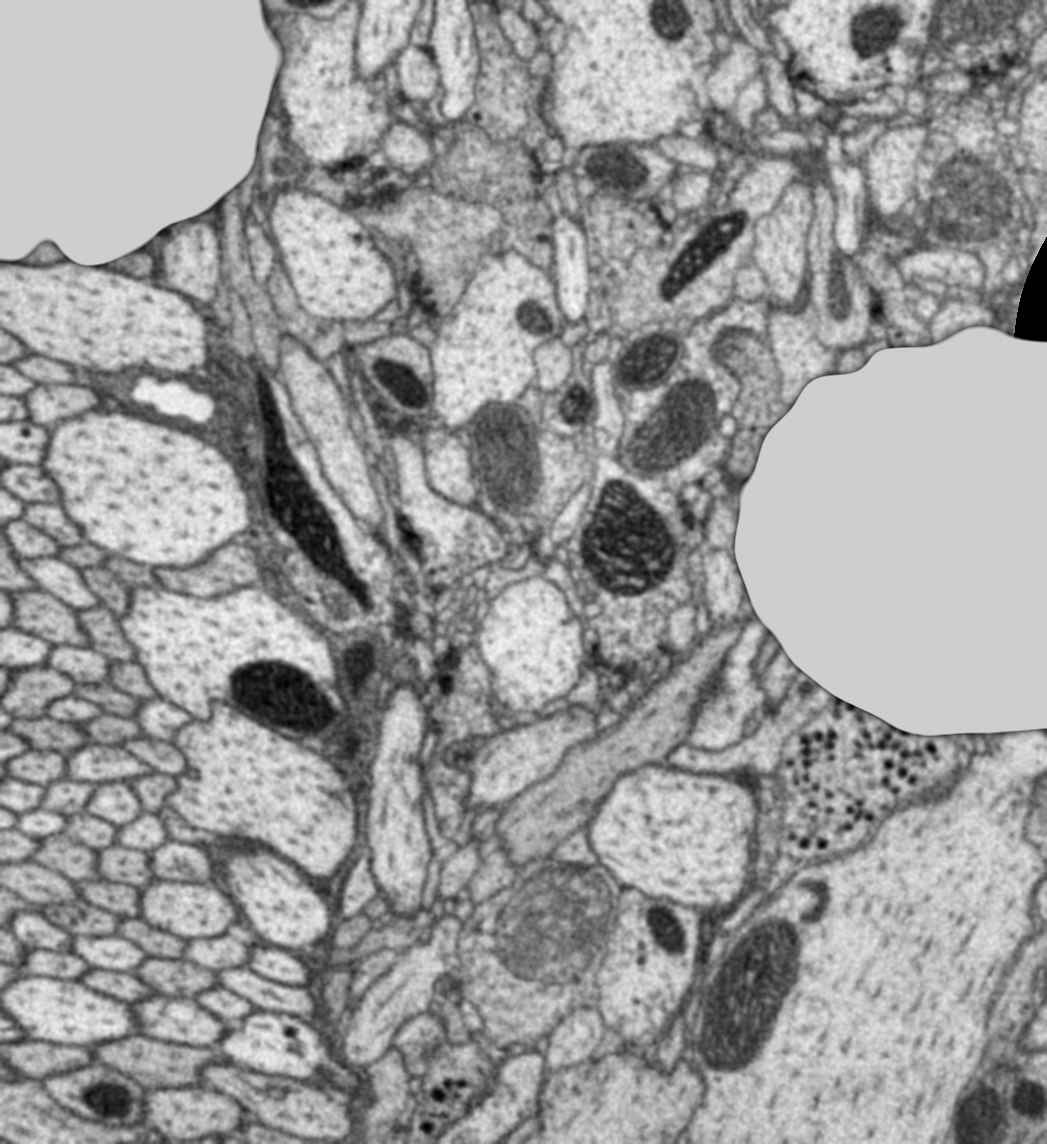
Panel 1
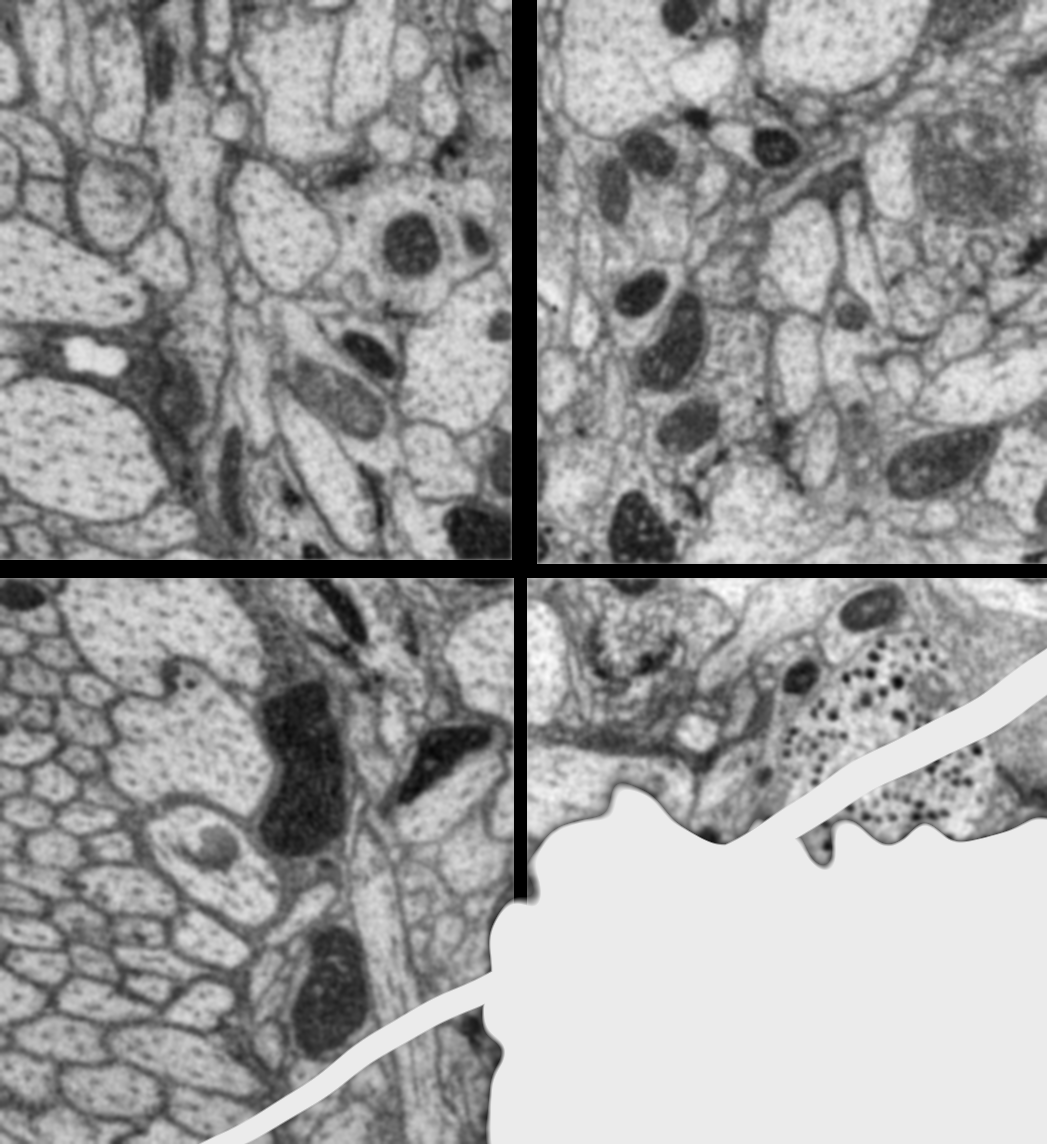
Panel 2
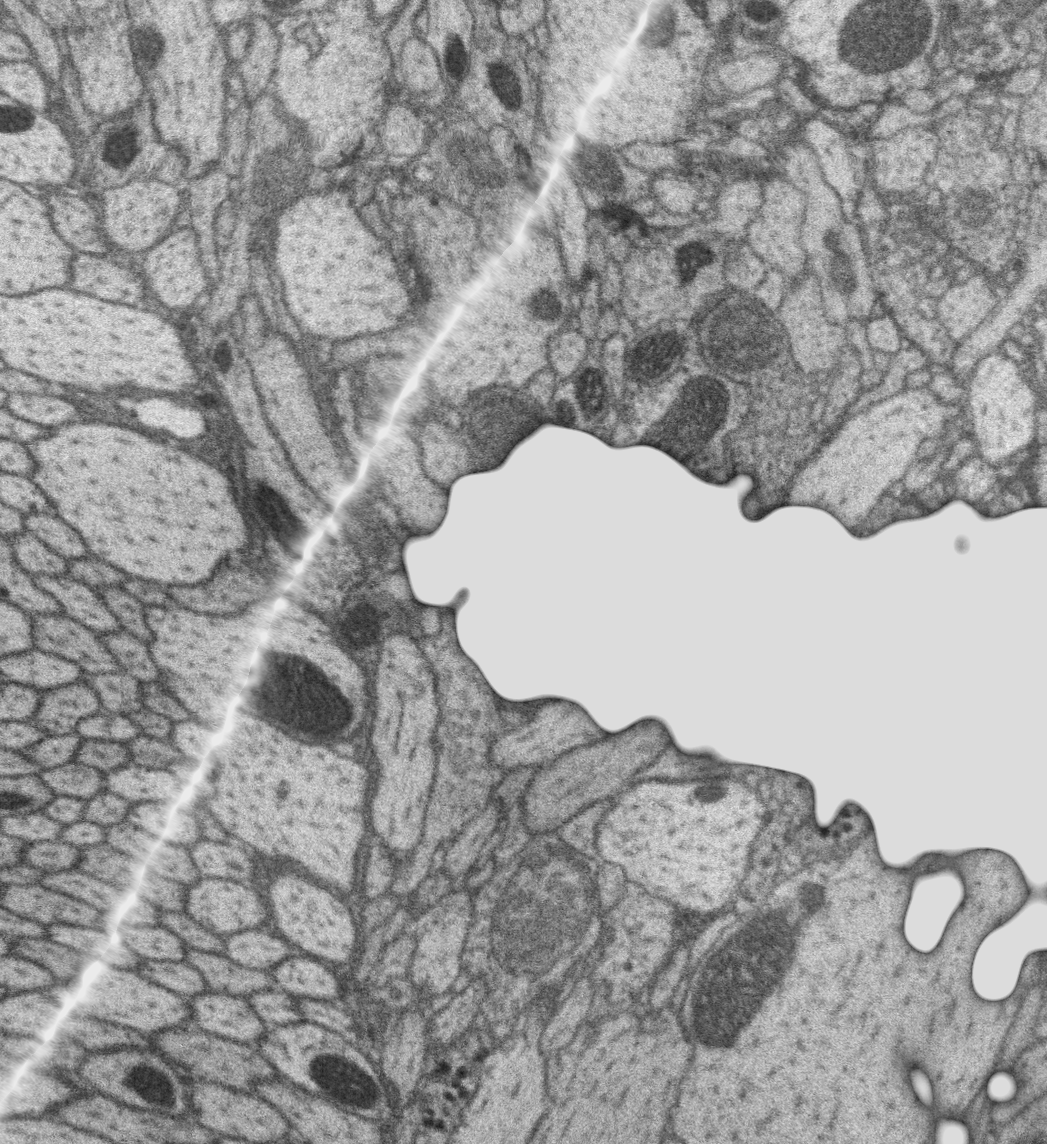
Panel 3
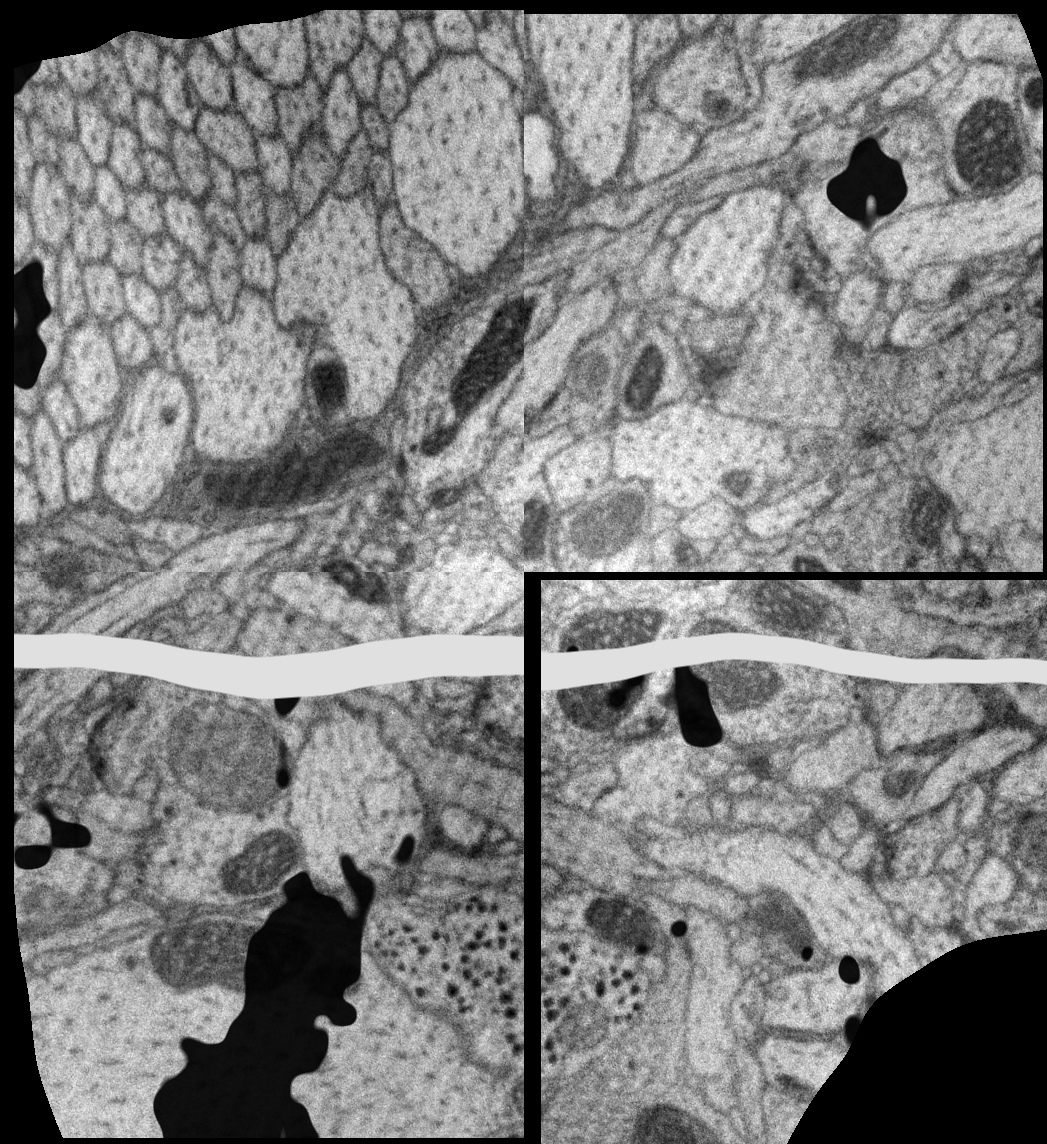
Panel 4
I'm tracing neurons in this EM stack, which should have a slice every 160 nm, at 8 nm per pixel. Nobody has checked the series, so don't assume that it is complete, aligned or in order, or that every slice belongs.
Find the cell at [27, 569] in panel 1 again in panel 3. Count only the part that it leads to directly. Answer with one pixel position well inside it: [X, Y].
[82, 603]

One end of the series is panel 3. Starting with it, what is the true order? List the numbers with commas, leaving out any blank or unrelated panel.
3, 1, 4, 2

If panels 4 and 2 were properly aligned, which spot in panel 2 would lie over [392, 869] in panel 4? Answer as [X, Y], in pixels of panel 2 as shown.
[722, 811]

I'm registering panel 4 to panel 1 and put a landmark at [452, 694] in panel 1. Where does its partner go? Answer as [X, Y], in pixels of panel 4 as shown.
[396, 550]

